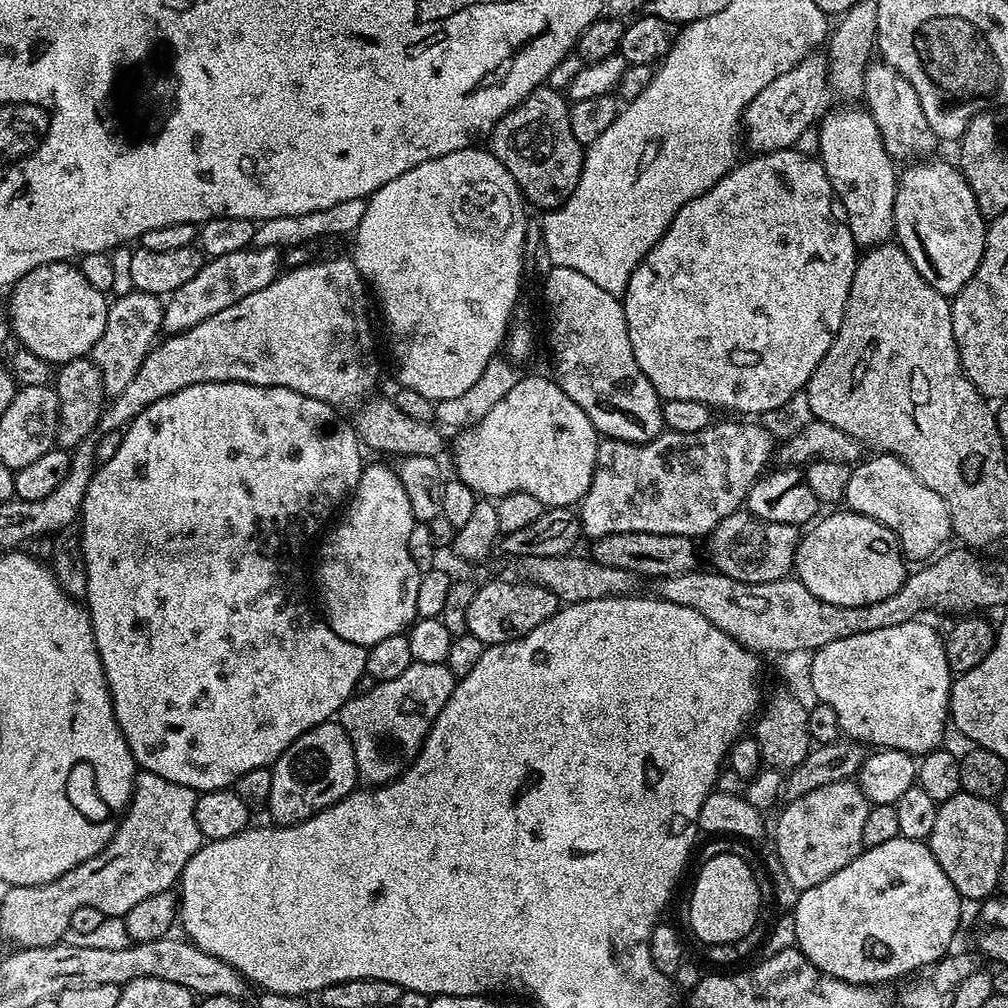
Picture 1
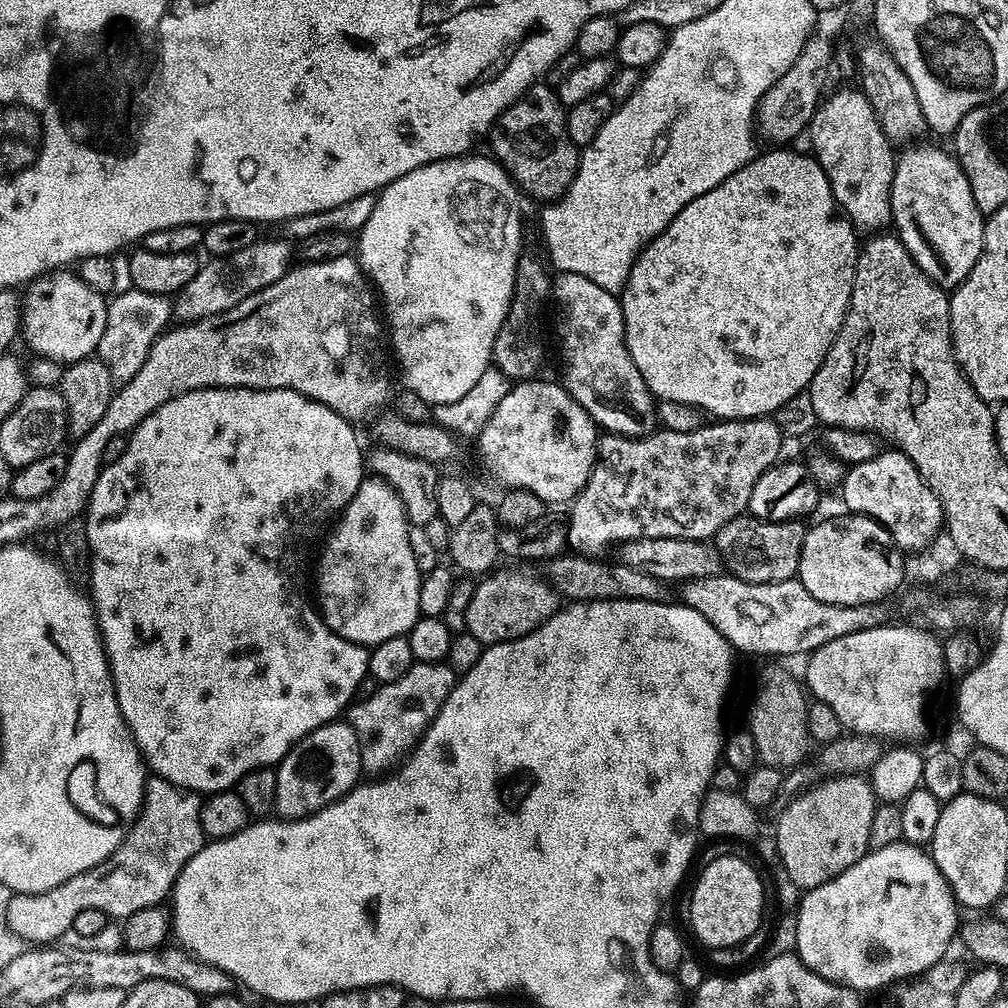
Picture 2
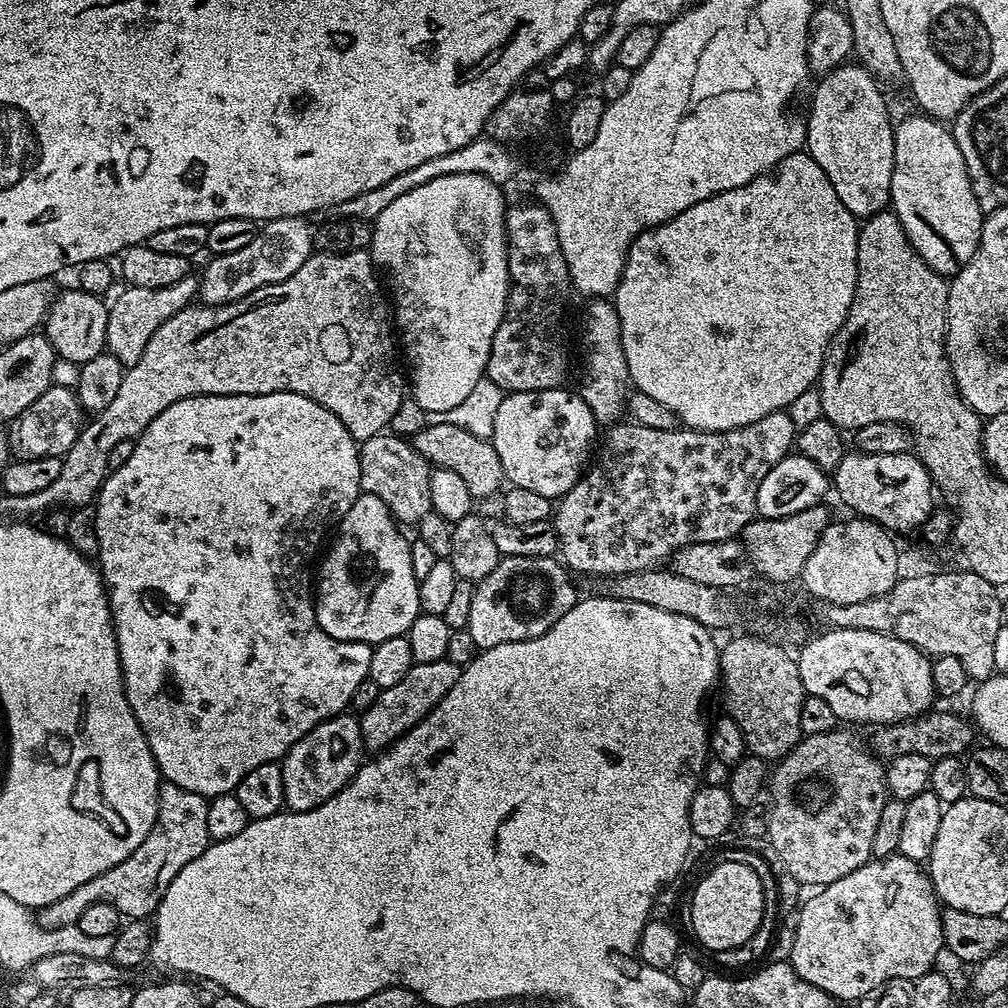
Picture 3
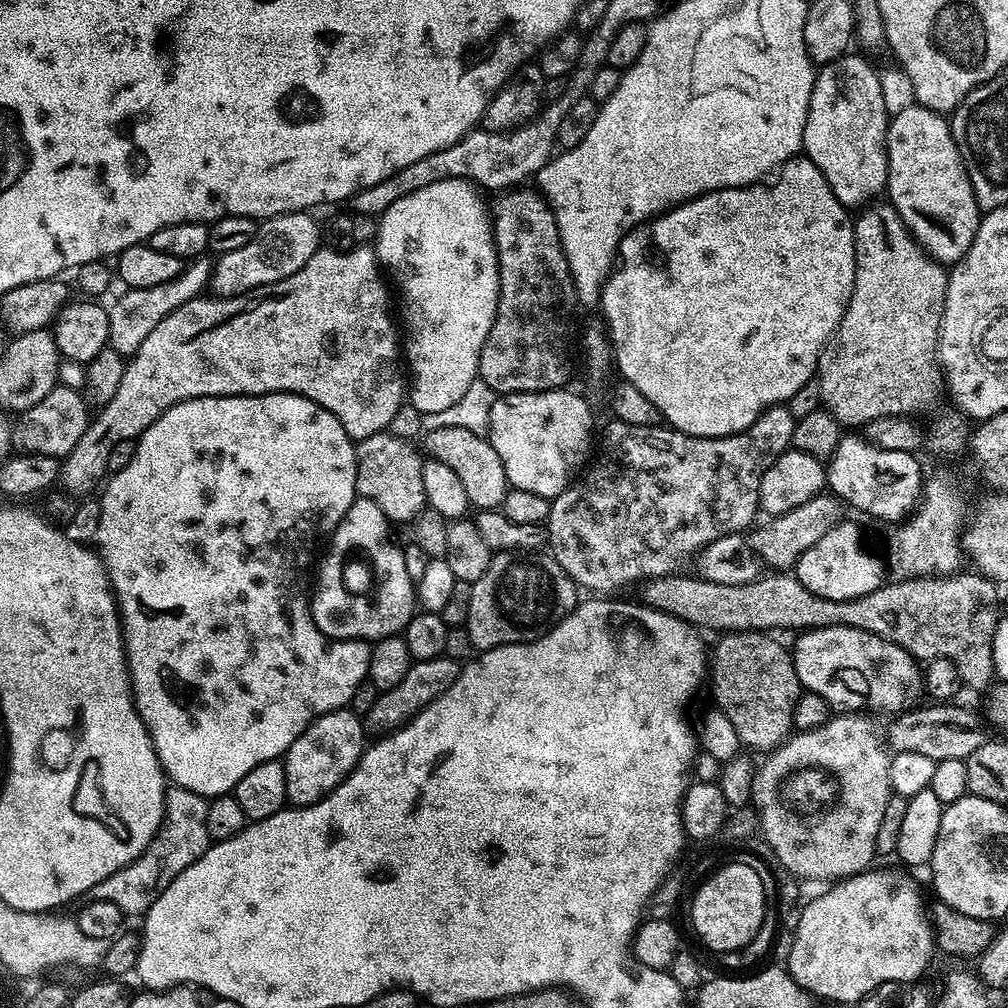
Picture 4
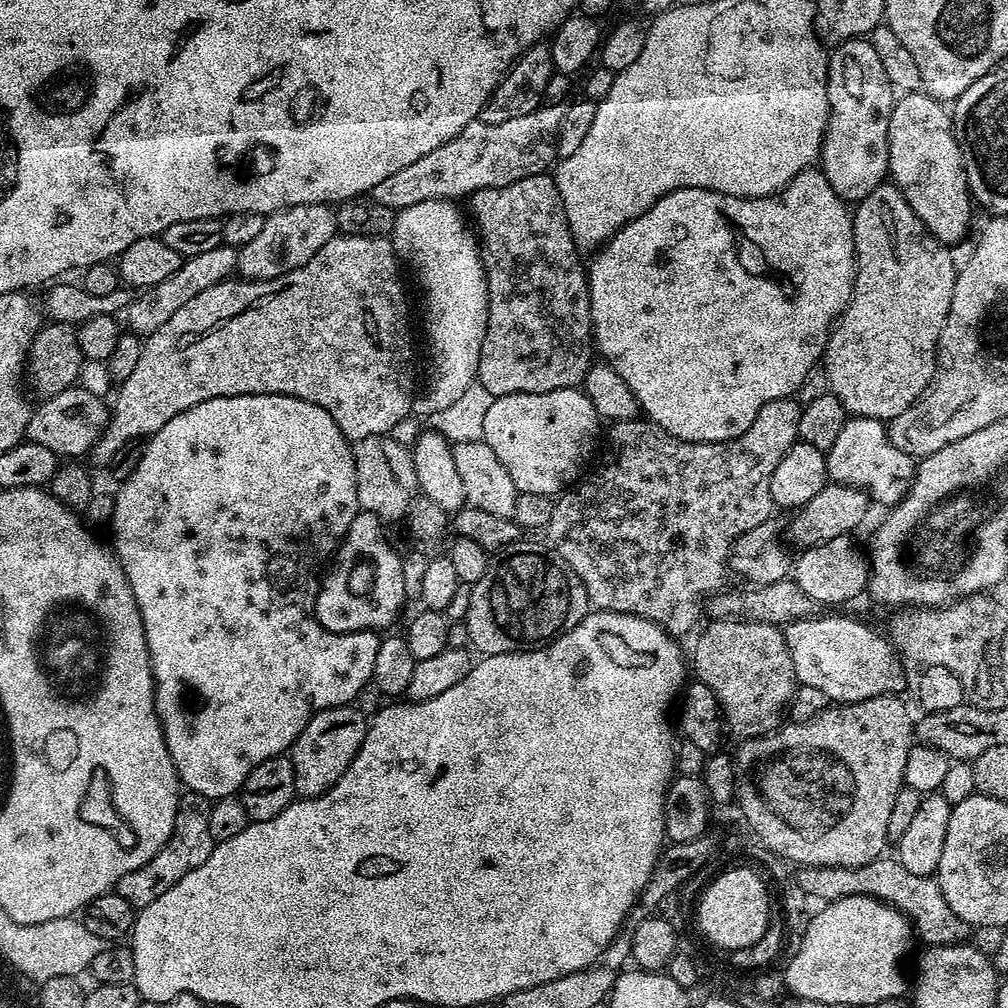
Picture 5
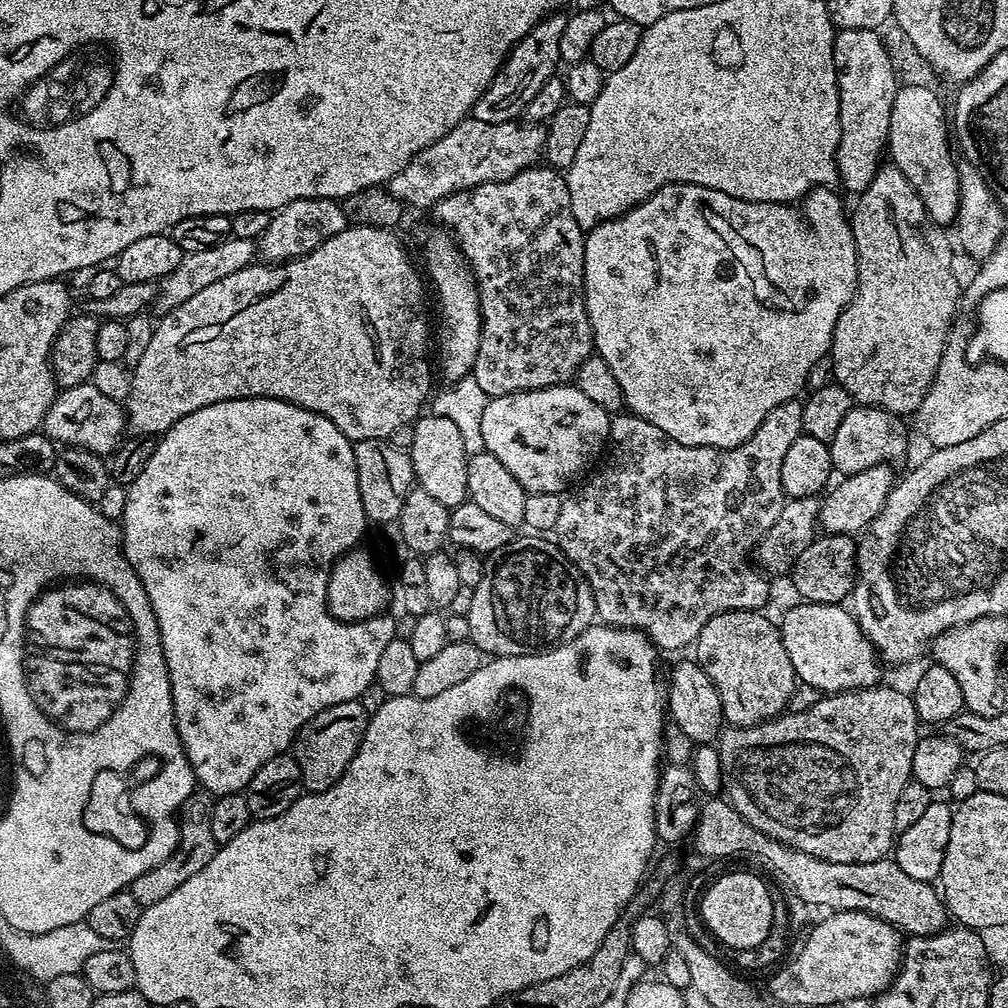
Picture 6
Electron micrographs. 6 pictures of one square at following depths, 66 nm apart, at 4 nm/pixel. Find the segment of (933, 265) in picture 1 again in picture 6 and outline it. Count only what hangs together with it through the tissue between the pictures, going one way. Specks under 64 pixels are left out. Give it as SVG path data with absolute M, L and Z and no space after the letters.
M908 84L897 87L894 98L894 110L890 114L888 127L887 155L892 156L891 163L902 174L906 174L906 182L914 186L918 198L922 198L922 206L930 214L935 224L948 226L955 221L958 214L956 197L957 157L952 157L953 145L950 143L950 124L944 121L944 108L932 88L924 84Z

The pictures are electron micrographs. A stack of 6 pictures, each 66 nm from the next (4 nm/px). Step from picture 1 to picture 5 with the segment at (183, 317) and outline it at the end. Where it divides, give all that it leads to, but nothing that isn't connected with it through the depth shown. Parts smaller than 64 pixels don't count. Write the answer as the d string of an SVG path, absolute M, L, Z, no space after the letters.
M303 204L267 217L255 239L238 249L236 272L246 280L269 280L298 270L337 235L336 213L326 204Z

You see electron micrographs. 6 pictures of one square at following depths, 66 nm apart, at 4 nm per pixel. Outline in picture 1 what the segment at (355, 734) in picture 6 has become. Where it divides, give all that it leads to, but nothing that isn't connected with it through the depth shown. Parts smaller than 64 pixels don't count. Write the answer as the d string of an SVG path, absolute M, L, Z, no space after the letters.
M339 722L319 724L302 734L276 759L271 769L266 812L280 826L300 824L319 812L333 808L338 801L351 796L358 784L354 746Z

